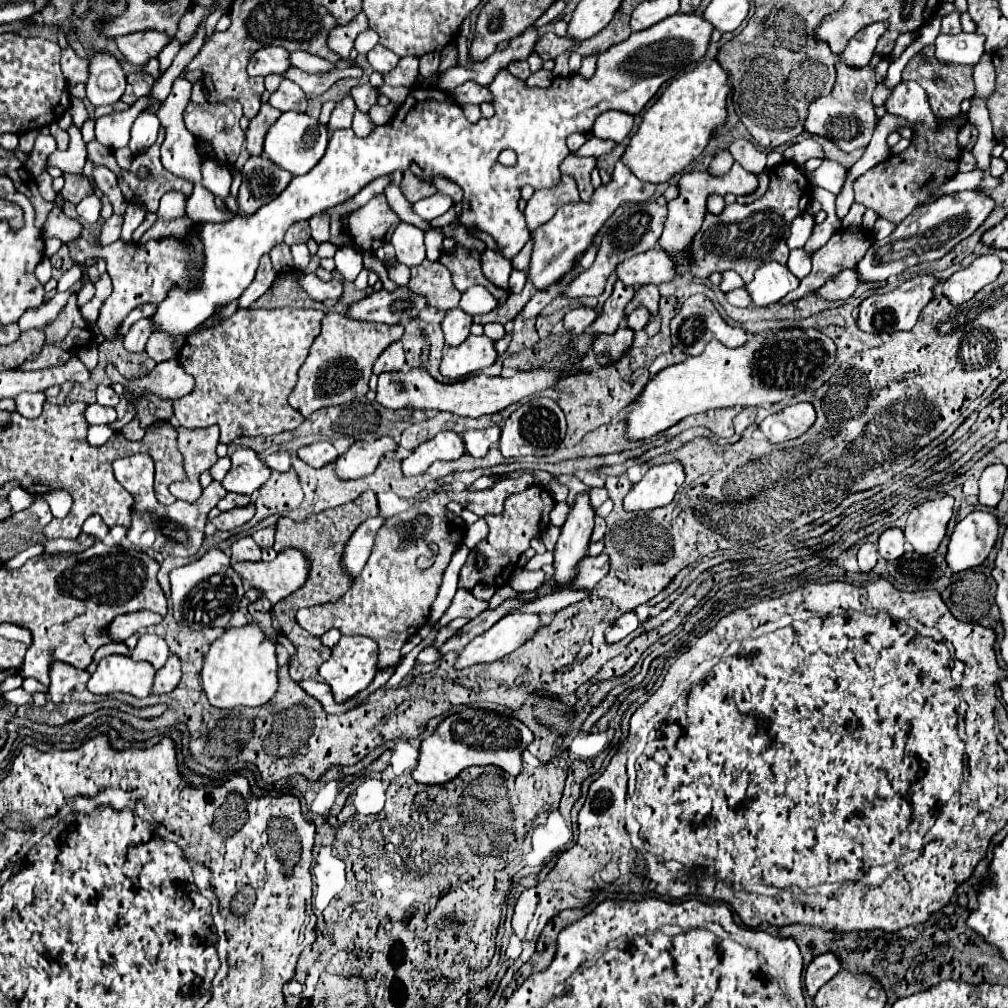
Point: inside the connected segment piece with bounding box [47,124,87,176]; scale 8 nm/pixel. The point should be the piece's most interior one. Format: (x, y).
(71, 161)

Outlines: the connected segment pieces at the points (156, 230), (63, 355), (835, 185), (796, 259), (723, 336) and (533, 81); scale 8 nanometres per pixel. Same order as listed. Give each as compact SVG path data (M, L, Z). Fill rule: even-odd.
M183 216L179 220L163 220L163 218L157 218L155 224L143 234L141 242L147 242L151 238L165 238L165 236L183 236L185 230L193 228L193 222Z
M45 344L43 352L35 360L25 362L21 366L21 370L41 370L41 368L47 368L47 366L61 366L63 362L67 362L71 358L73 358L73 352L67 352L67 350L61 350L57 346Z
M823 160L823 164L815 172L809 174L809 182L813 186L825 188L825 190L829 190L833 194L839 194L841 186L845 182L845 176L847 176L847 170L839 162Z
M803 248L791 250L787 267L799 280L801 280L807 276L812 269L811 257Z
M695 294L695 296L687 298L683 302L683 306L679 308L679 312L671 318L669 328L671 328L671 342L673 342L673 346L683 350L683 354L687 354L687 356L699 356L709 340L719 340L727 348L743 346L745 340L747 340L747 332L743 328L739 328L739 326L729 326L719 316L717 308L713 306L713 302L705 294Z
M541 69L532 73L528 78L528 82L527 80L525 82L529 87L547 88L551 85L553 78L554 76L551 71Z

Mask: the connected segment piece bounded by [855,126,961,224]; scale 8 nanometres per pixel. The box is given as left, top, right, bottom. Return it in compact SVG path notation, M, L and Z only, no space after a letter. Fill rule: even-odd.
M917 126L917 136L911 140L911 146L905 150L905 154L887 158L855 180L855 202L865 204L881 218L899 224L915 206L923 204L937 188L955 176L955 168L961 158L957 132L959 130L953 126L943 126L939 132Z

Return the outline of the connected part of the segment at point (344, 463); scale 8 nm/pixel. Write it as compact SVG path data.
M383 436L373 442L355 442L343 456L337 458L337 476L339 478L361 478L371 474L377 468L379 460L387 452L395 452L397 444L393 438Z

